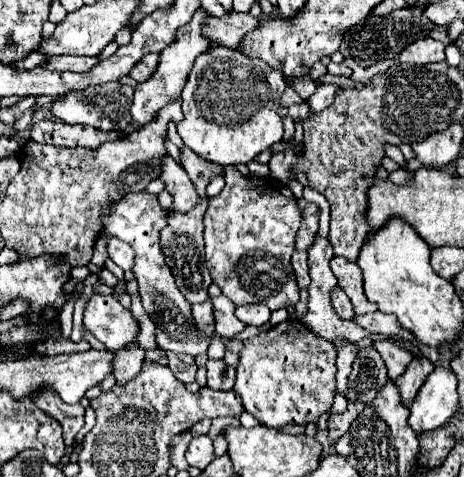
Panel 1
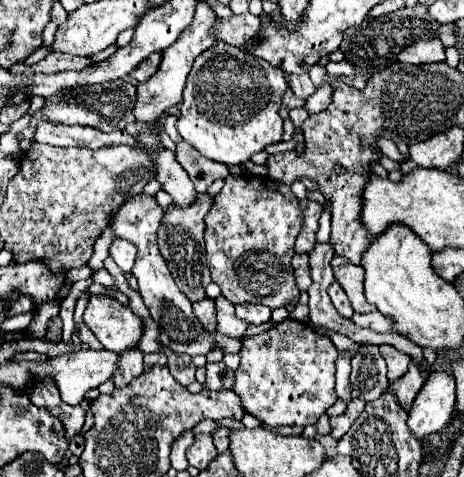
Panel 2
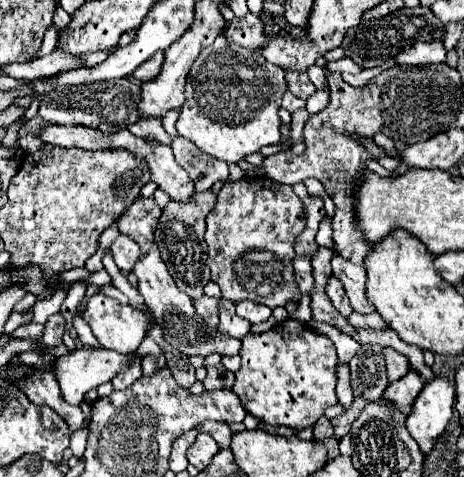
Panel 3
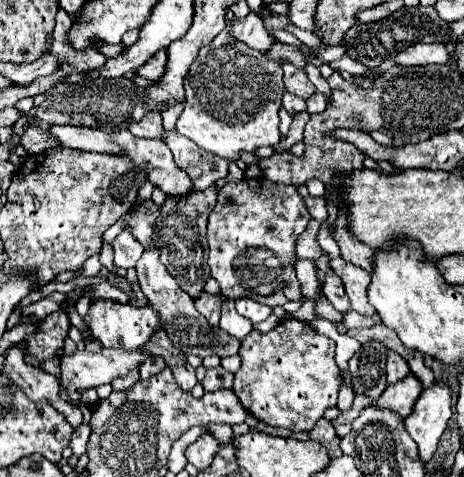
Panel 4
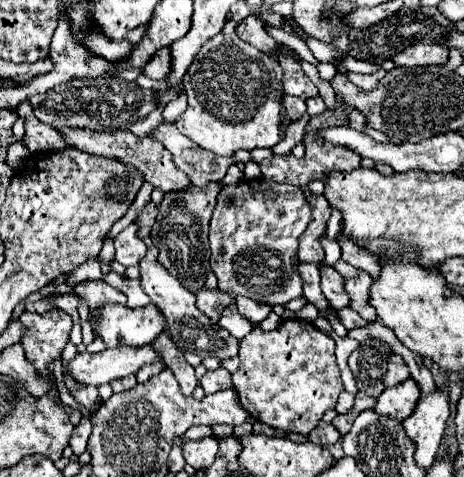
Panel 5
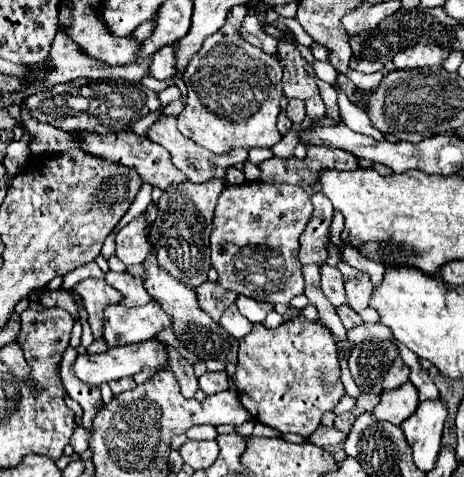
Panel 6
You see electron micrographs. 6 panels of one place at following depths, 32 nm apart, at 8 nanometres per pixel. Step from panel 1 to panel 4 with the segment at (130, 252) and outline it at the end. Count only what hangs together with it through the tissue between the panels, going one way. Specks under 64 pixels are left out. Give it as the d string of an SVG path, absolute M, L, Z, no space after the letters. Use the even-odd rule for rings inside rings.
M124 228L116 240L112 242L114 246L114 264L122 268L132 268L144 254L144 246L132 236L130 228Z

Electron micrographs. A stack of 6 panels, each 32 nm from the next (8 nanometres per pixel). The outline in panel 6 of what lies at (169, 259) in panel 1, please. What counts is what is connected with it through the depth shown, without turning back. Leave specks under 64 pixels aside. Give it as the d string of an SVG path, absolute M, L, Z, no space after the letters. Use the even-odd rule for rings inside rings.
M212 178L202 184L194 184L190 180L178 184L176 188L168 188L158 202L158 216L152 224L152 246L156 250L156 258L162 270L176 280L188 284L190 288L198 288L208 280L210 256L208 244L212 234L212 220L220 192L226 186L226 178Z

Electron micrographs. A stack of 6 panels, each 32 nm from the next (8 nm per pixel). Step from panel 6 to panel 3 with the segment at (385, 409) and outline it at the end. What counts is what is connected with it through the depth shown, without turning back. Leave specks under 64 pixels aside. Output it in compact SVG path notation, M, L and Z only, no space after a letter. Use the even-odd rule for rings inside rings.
M410 370L402 380L396 380L386 388L386 392L382 396L382 402L392 404L398 412L408 416L416 396L420 394L422 388L424 388L424 380L414 370Z

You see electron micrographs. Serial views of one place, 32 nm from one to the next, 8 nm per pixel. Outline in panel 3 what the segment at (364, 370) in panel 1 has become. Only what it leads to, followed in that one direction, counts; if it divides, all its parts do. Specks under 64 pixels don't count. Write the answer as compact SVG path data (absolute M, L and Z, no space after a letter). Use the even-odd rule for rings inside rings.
M364 344L350 360L350 378L354 396L364 396L372 402L378 400L388 386L384 346Z

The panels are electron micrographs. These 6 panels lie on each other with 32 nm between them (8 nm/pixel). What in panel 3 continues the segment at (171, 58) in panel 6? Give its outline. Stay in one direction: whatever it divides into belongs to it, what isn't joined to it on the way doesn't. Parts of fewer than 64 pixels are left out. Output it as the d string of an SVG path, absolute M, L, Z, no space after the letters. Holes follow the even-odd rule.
M156 52L156 56L152 56L152 60L146 60L140 68L136 68L136 72L132 76L140 78L144 82L150 82L160 74L162 64L164 64L164 52Z

